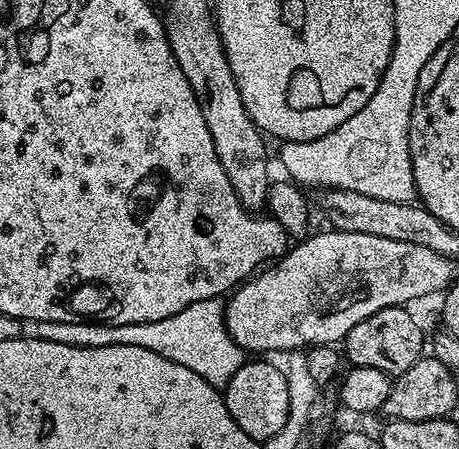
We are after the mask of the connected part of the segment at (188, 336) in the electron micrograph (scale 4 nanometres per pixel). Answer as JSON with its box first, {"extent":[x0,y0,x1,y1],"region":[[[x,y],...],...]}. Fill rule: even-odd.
{"extent":[22,297,246,390],"region":[[[211,297],[202,299],[198,303],[190,303],[190,307],[182,307],[182,311],[174,315],[166,315],[166,319],[129,325],[109,325],[91,319],[25,321],[22,325],[22,333],[30,339],[66,343],[70,347],[106,347],[107,345],[146,347],[146,351],[154,351],[174,363],[182,363],[182,367],[190,367],[194,375],[202,375],[206,383],[210,383],[215,389],[223,390],[224,385],[230,383],[230,379],[234,379],[234,371],[238,371],[238,367],[242,367],[246,360],[245,350],[234,341],[227,327],[225,306],[221,298]]]}

